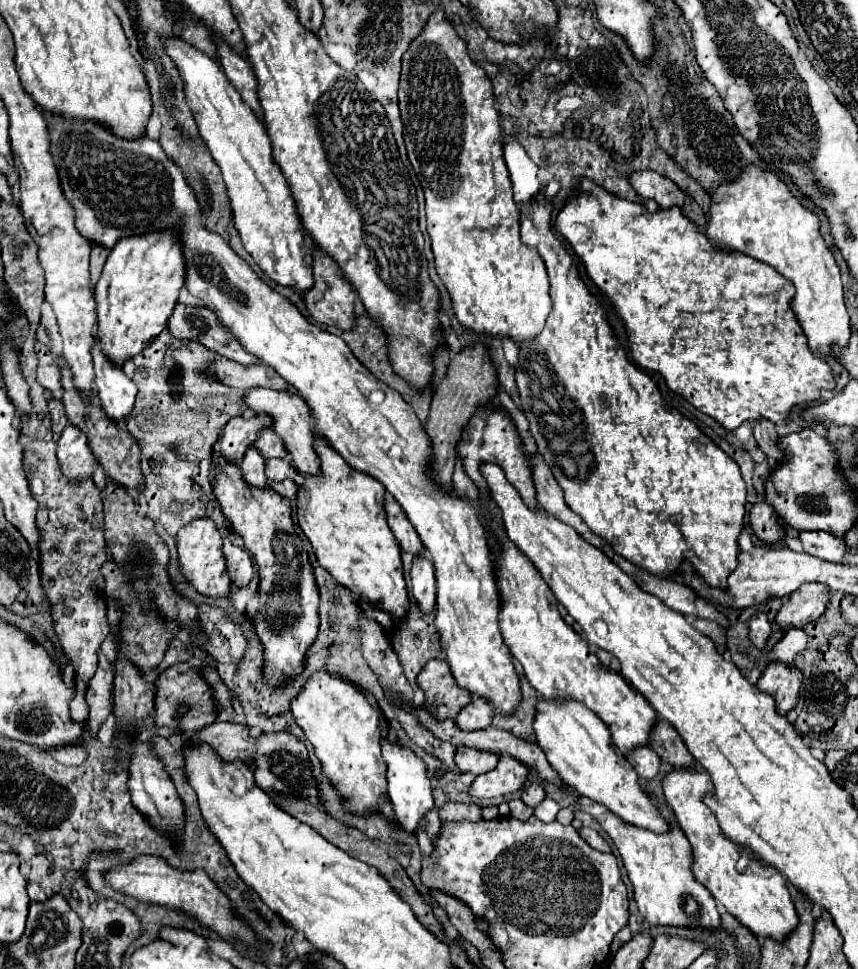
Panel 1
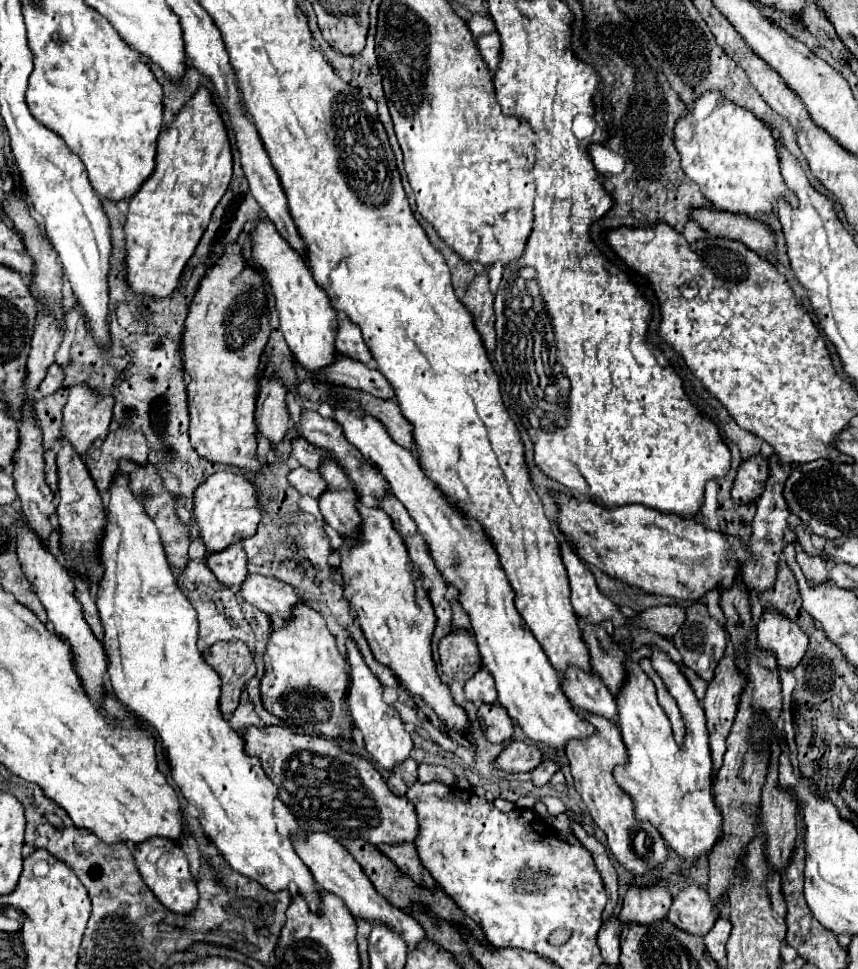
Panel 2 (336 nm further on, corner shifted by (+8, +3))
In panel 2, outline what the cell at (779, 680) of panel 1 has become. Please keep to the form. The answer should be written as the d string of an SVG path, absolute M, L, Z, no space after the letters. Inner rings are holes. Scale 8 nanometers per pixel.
M772 610L762 614L762 620L756 628L756 636L758 646L762 650L768 648L768 652L776 656L778 668L784 670L794 670L808 646L808 638L804 636L804 632L800 632L800 626L792 624L792 620Z

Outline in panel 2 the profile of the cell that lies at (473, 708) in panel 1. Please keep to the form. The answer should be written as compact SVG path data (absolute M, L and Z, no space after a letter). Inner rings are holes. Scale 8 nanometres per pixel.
M480 670L476 672L464 686L464 696L470 702L484 702L484 704L494 704L496 702L496 686L490 676L490 672Z

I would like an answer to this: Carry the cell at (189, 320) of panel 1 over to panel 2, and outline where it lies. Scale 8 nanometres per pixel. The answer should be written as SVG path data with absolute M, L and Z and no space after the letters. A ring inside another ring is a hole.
M336 352L334 362L320 372L316 372L320 380L328 380L332 384L356 388L362 392L368 392L378 398L394 398L394 390L388 384L388 380L376 370L366 366L364 362L352 360L348 356L342 356Z

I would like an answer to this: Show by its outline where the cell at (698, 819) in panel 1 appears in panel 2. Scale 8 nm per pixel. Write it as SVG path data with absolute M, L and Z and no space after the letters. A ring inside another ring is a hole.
M652 648L652 666L668 686L670 694L676 698L684 724L686 724L686 750L680 752L674 742L672 726L658 704L654 682L640 670L638 664L628 664L628 684L622 688L618 702L620 712L620 732L624 744L628 744L628 766L616 768L618 786L632 798L634 814L638 822L650 822L680 858L696 864L702 854L712 852L712 848L722 840L722 812L716 806L712 784L712 752L708 744L708 728L704 720L704 708L700 706L694 690L680 672L680 668L662 652Z

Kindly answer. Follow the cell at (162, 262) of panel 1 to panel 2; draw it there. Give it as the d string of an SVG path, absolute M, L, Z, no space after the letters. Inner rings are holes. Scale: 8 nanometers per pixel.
M200 88L200 92L188 102L180 114L174 118L172 128L158 138L156 168L150 178L140 186L140 190L130 200L130 212L124 224L126 236L126 282L134 294L144 294L150 298L170 296L180 280L186 262L192 258L218 200L224 196L232 178L232 154L222 118L210 100L210 94Z

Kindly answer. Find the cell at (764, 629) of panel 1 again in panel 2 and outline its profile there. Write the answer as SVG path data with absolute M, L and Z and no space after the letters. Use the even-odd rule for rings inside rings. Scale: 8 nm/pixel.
M776 454L768 456L768 466L770 466L770 476L768 476L768 482L766 482L766 488L764 488L762 496L756 500L758 512L756 512L754 522L752 522L752 536L750 536L750 544L748 544L748 548L752 548L752 556L756 556L756 562L748 560L748 564L744 564L744 570L740 572L746 590L748 592L758 592L758 594L772 588L774 582L776 582L778 558L780 558L780 554L786 546L786 540L784 540L784 530L788 528L786 518L790 516L788 506L784 504L784 498L782 498L782 486L784 486L784 480L790 476L792 466L780 462Z

